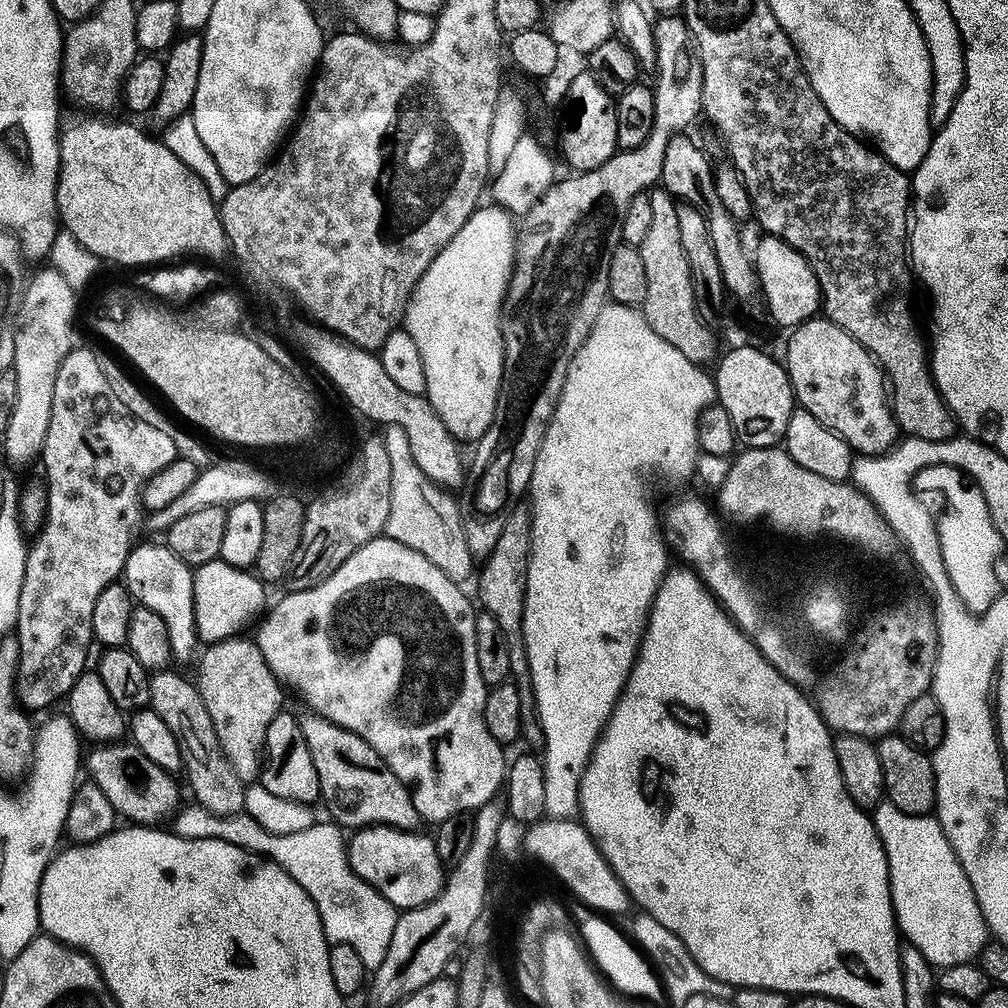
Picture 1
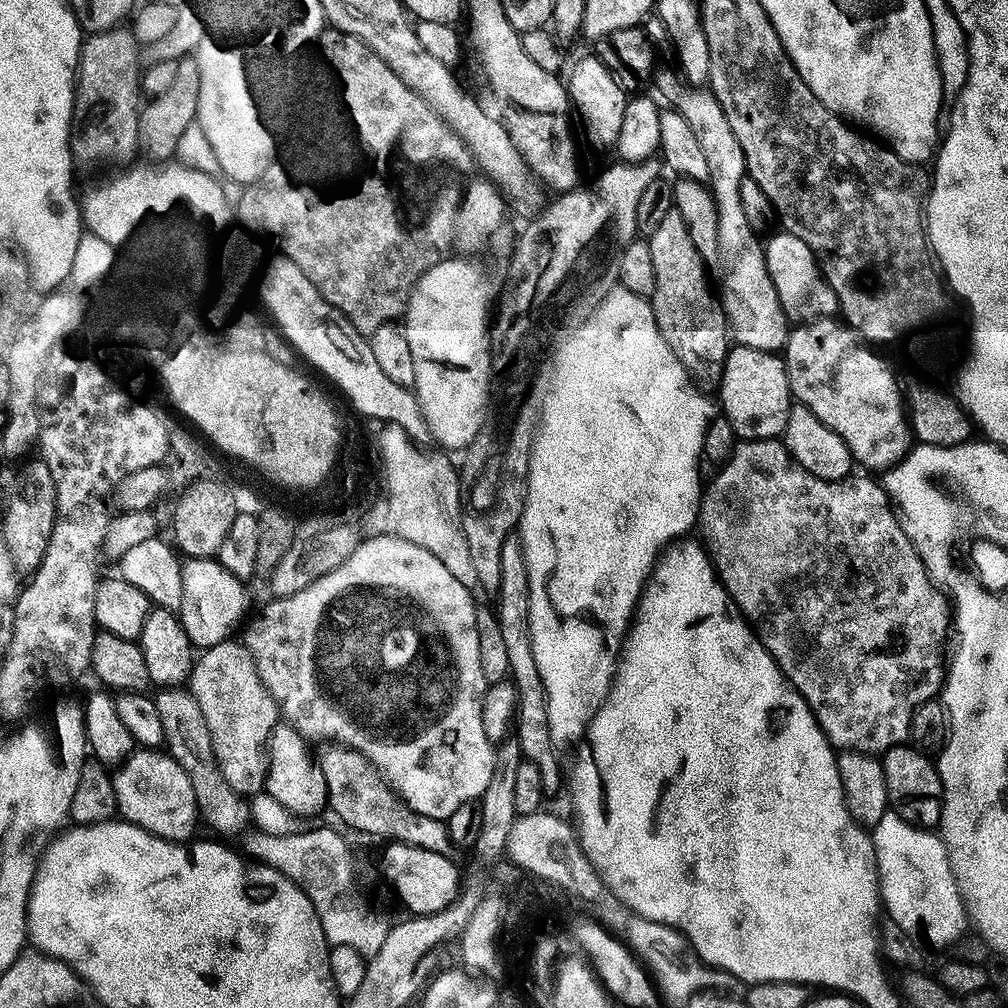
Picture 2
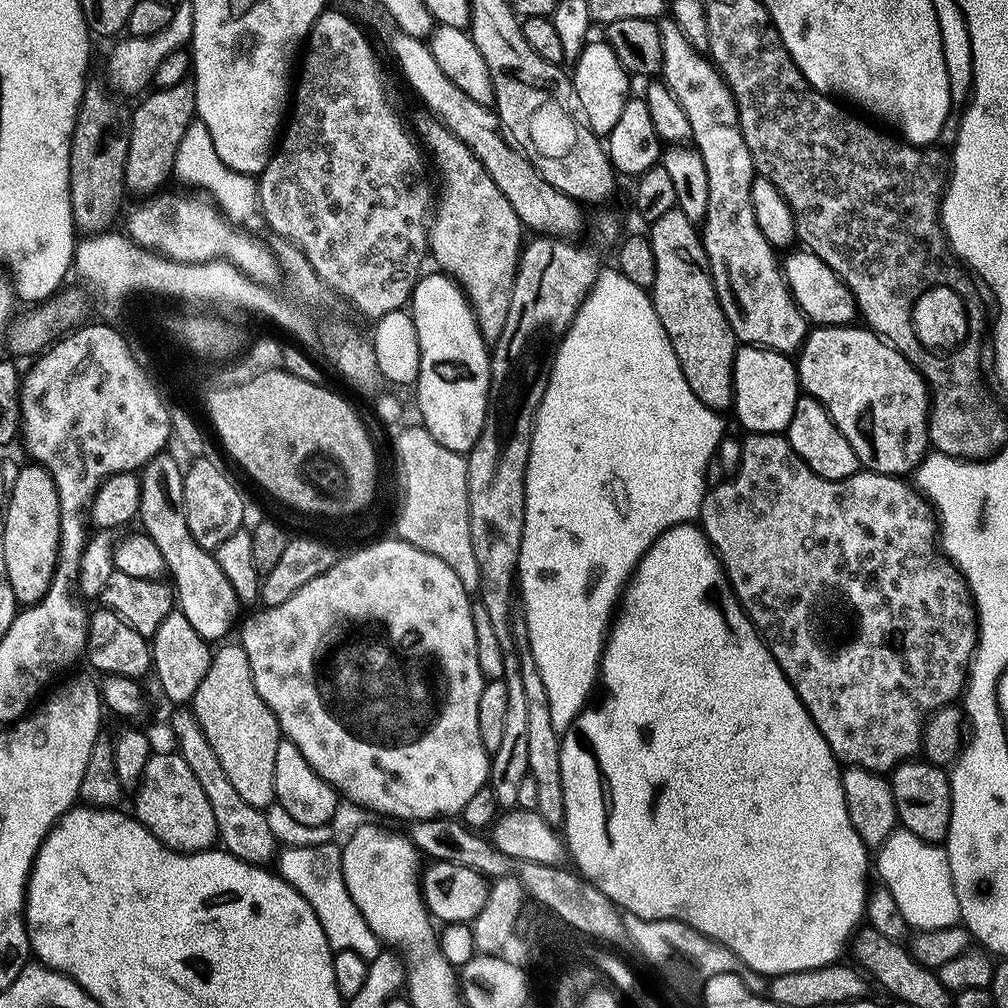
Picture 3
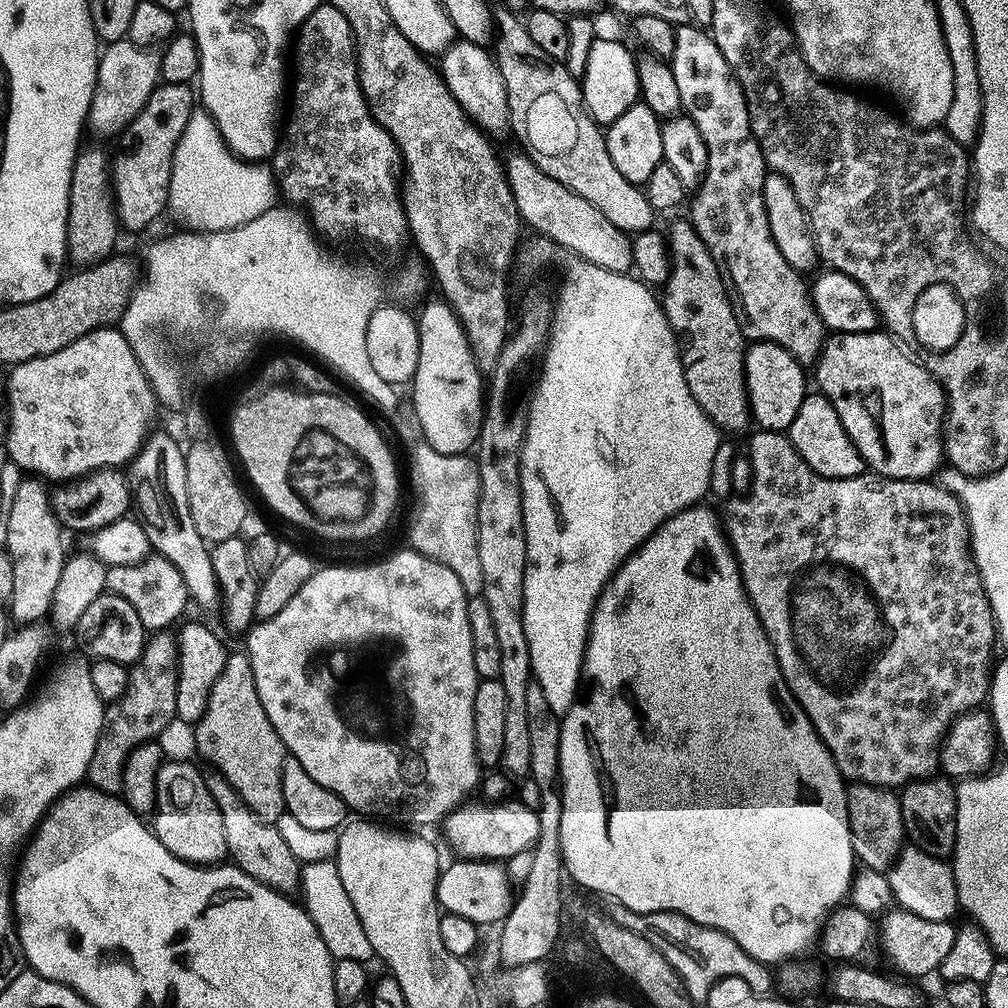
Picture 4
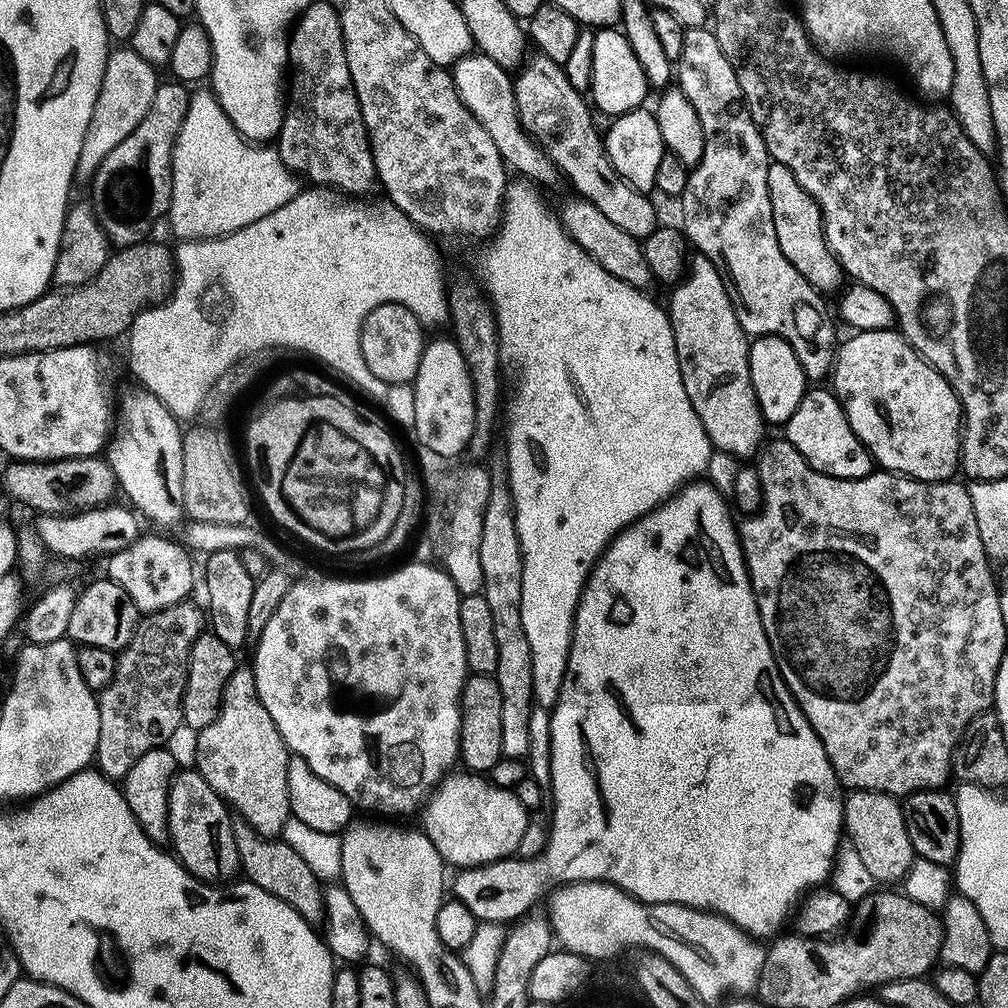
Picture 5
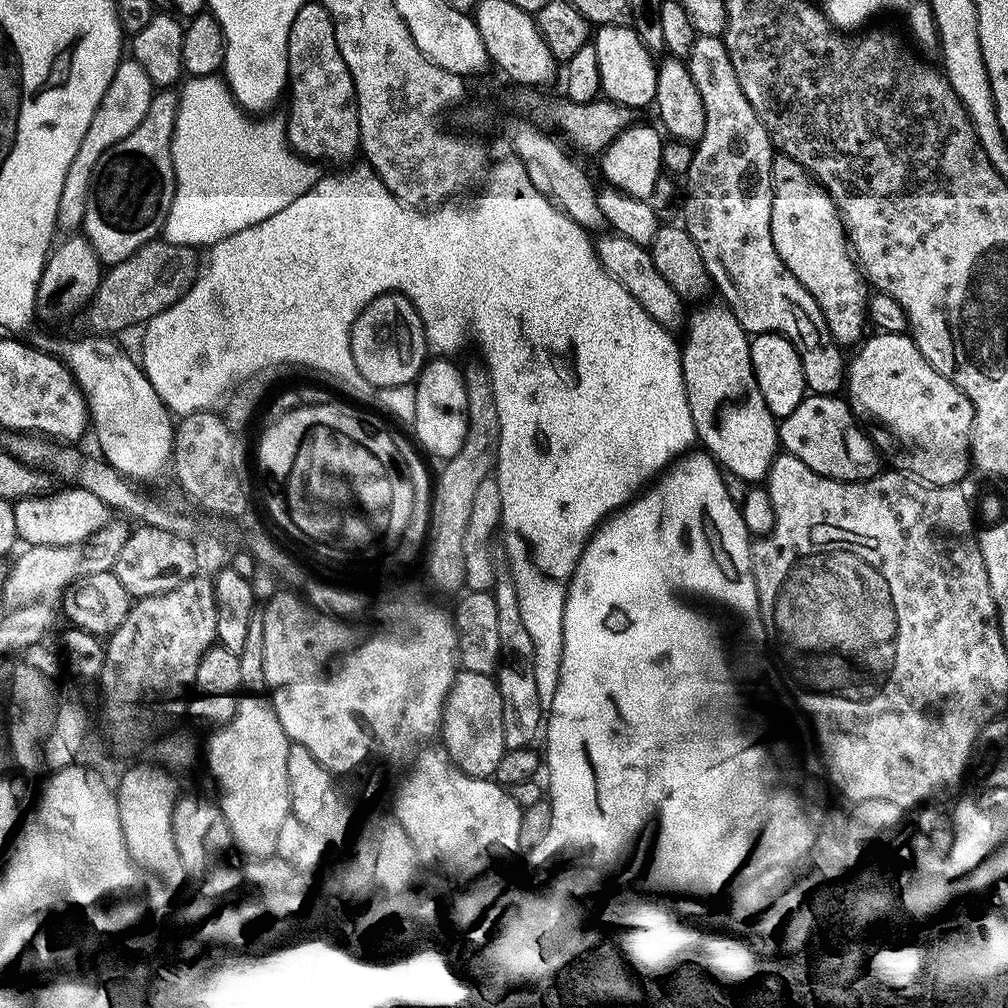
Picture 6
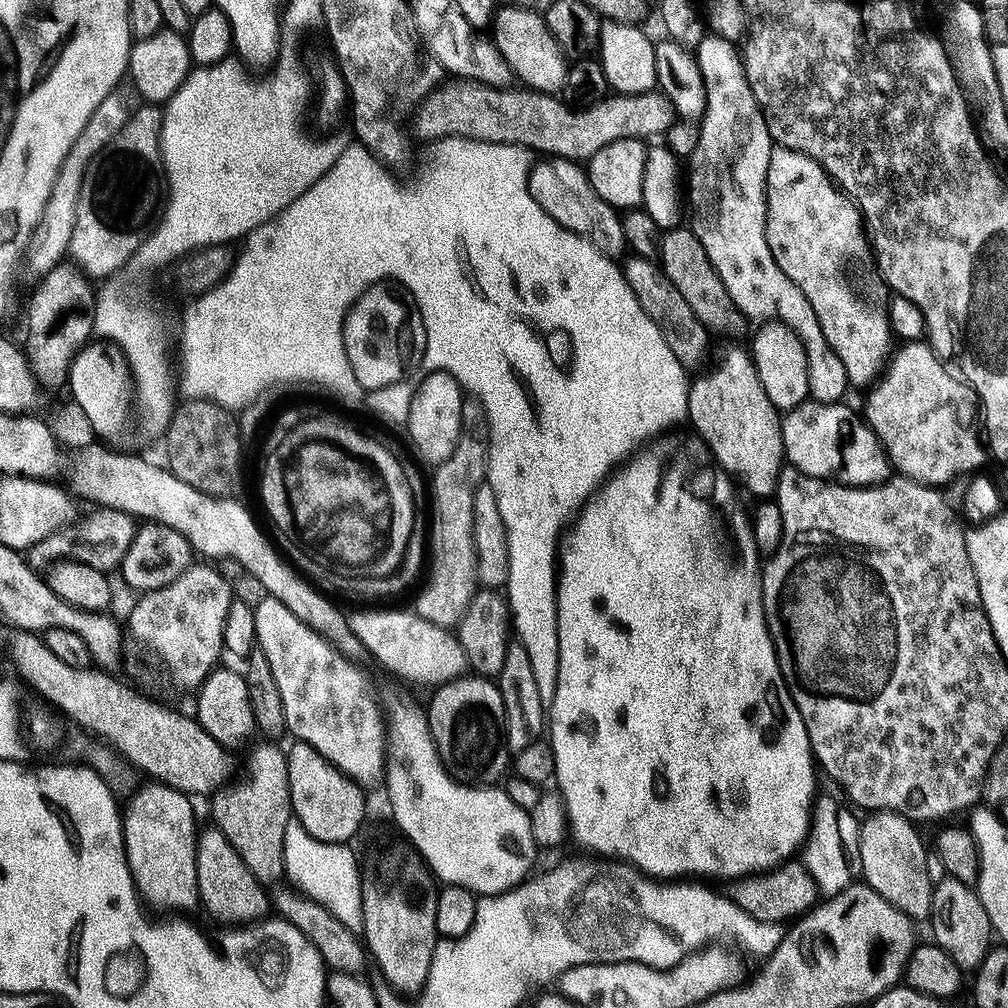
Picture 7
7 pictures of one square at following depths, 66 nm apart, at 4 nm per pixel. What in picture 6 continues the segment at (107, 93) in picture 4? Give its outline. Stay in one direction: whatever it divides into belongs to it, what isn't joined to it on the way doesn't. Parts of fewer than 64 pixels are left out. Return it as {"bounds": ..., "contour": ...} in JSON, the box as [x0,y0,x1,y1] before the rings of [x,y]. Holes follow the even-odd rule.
{"bounds":[56,58,154,234],"contour":[[[131,58],[121,59],[118,70],[114,70],[114,78],[110,78],[110,86],[106,86],[106,94],[102,94],[102,102],[98,102],[98,110],[94,110],[94,118],[90,118],[90,127],[82,137],[78,151],[70,162],[70,170],[66,170],[66,182],[62,182],[62,196],[58,198],[58,212],[56,226],[61,233],[74,234],[84,226],[86,214],[86,194],[90,194],[90,178],[94,178],[94,166],[98,166],[98,158],[110,150],[126,134],[133,132],[146,115],[146,109],[154,95],[154,85],[138,66],[138,62]]]}

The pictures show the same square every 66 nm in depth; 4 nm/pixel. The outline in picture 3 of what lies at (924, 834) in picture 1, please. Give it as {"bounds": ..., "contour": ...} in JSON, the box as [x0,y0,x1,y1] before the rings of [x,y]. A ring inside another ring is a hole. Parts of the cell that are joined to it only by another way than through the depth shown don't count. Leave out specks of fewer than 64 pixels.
{"bounds":[874,828,960,929],"contour":[[[898,828],[877,849],[874,866],[891,892],[896,904],[911,929],[951,928],[960,920],[959,893],[954,890],[947,851],[918,838],[911,832]]]}

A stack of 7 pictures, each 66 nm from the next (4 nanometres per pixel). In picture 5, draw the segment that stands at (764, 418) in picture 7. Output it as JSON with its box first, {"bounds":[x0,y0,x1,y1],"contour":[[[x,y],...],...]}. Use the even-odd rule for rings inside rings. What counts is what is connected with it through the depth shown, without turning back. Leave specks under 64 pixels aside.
{"bounds":[666,254,766,457],"contour":[[[699,254],[693,257],[693,260],[691,257],[687,261],[684,279],[671,289],[672,297],[669,298],[668,304],[666,303],[678,354],[678,370],[682,374],[682,386],[686,386],[686,398],[690,398],[690,406],[694,406],[694,414],[698,414],[698,422],[702,422],[717,453],[755,457],[766,440],[766,421],[754,394],[754,382],[750,382],[750,337],[742,330],[738,314],[734,314],[730,294],[726,294],[726,286],[722,286],[722,278],[718,278],[714,262]]]}

